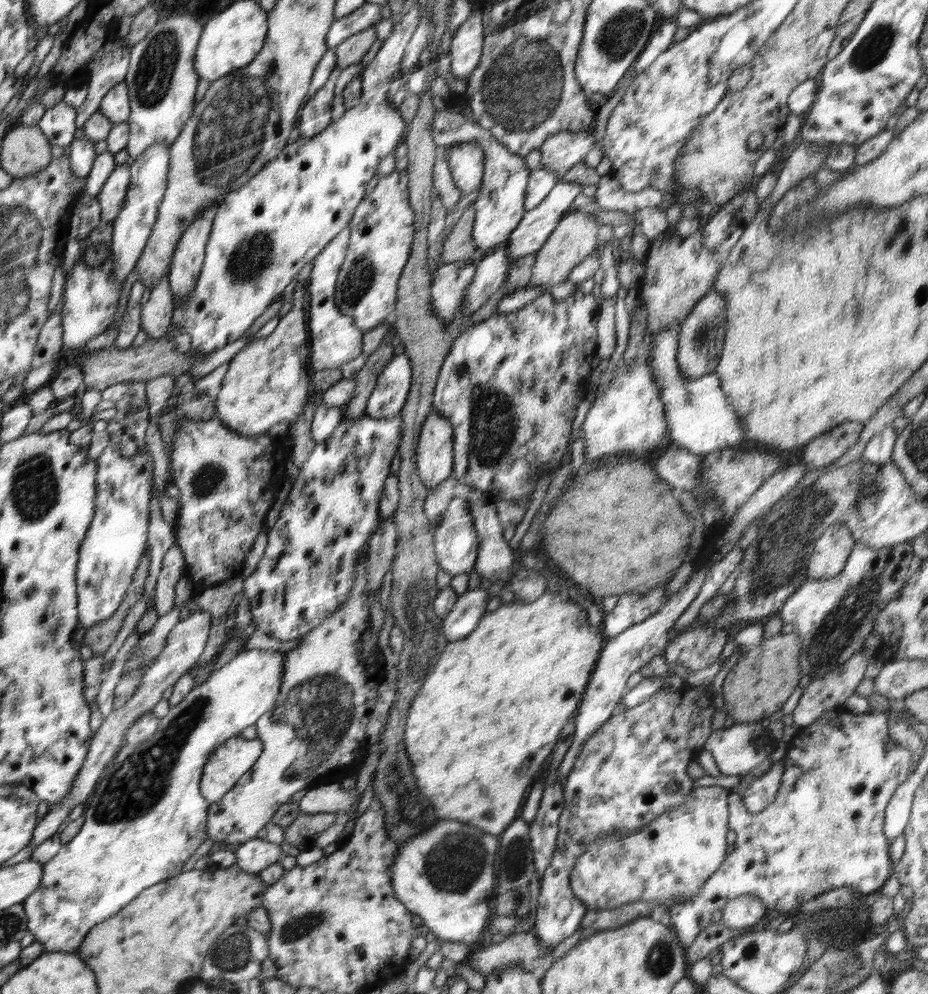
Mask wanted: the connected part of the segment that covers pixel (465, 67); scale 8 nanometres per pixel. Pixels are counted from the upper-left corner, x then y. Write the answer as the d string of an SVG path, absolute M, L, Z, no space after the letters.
M474 12L454 33L450 45L450 72L459 79L467 79L478 66L482 56L484 26L482 12Z

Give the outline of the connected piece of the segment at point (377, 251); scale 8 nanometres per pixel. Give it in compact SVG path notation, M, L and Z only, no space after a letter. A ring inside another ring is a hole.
M407 169L401 172L393 171L388 176L382 176L374 190L366 195L357 206L352 220L349 222L352 240L349 242L345 259L346 266L341 266L338 273L334 302L338 310L353 318L363 332L377 327L386 318L392 318L397 301L397 288L403 268L407 263L412 239L414 239L415 214L409 201L409 175Z

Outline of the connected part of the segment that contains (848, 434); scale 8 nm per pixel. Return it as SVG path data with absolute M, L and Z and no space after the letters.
M858 421L843 422L832 427L805 446L802 462L809 471L830 464L856 444L864 428L864 423Z

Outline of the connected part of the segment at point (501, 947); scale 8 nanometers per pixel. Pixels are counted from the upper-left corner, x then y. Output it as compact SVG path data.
M580 928L574 934L571 934L566 940L563 940L558 946L554 948L543 948L537 941L535 929L528 930L528 932L514 933L511 936L506 936L506 939L500 943L492 943L488 947L477 945L473 947L472 953L468 956L470 967L475 971L480 971L484 977L490 972L495 972L497 966L502 965L522 965L525 966L530 972L542 972L548 970L556 959L562 958L569 950L572 950L580 941L591 936L590 932L585 932Z

